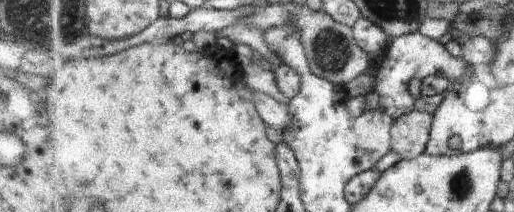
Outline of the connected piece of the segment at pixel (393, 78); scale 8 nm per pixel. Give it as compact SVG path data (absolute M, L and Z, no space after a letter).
M421 32L404 35L391 41L385 57L375 63L377 87L368 95L368 107L370 110L381 110L398 119L415 111L416 99L410 97L408 86L414 77L426 79L432 75L445 76L451 82L462 80L469 71L470 64L464 57L454 57L444 42L424 36Z

